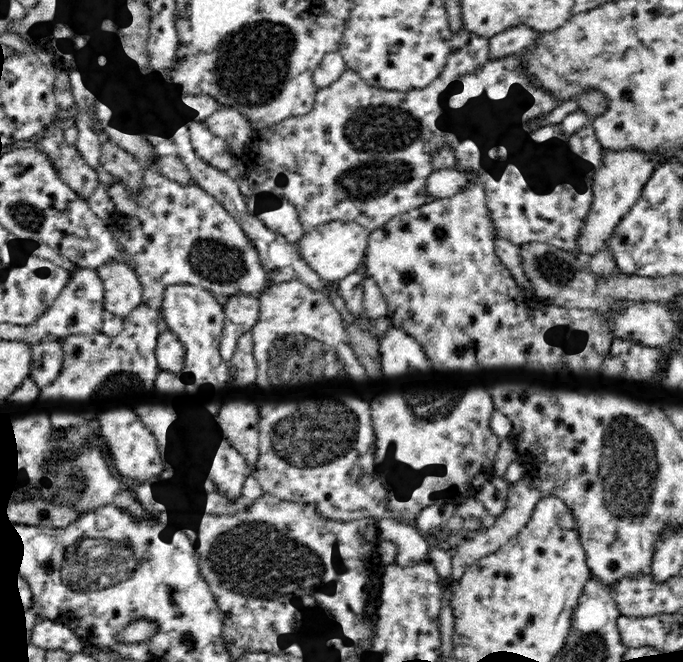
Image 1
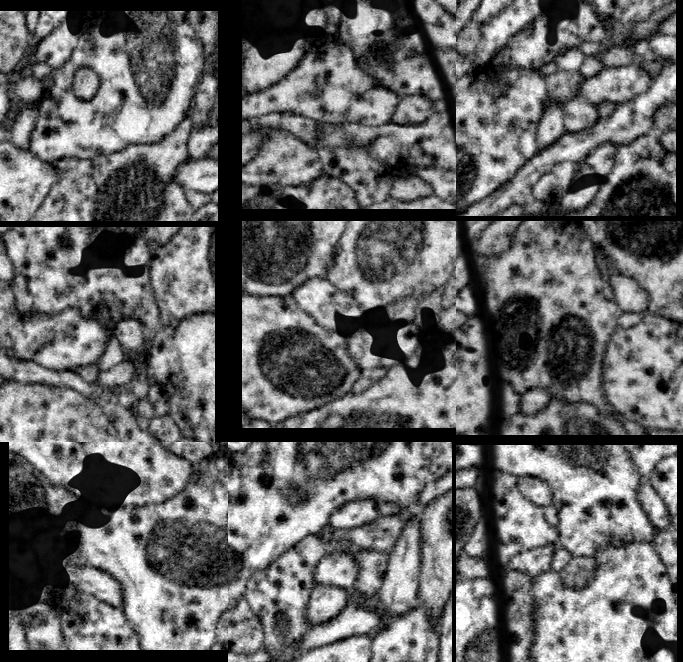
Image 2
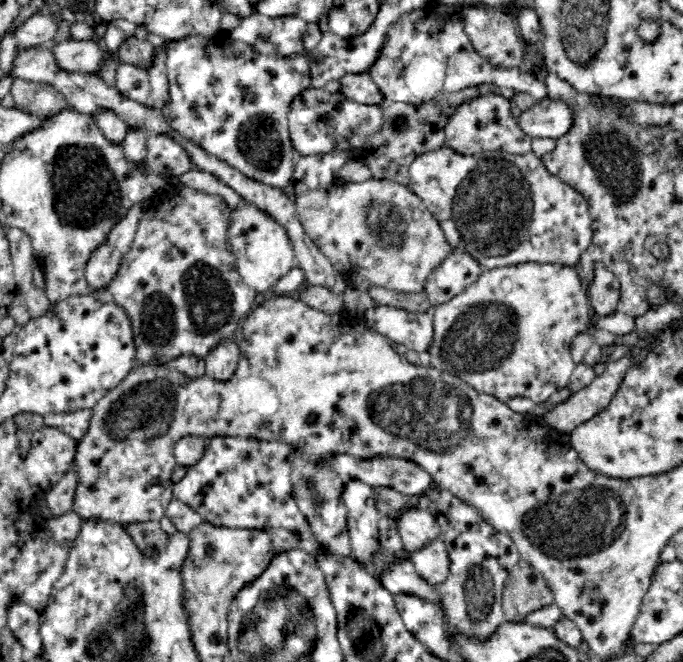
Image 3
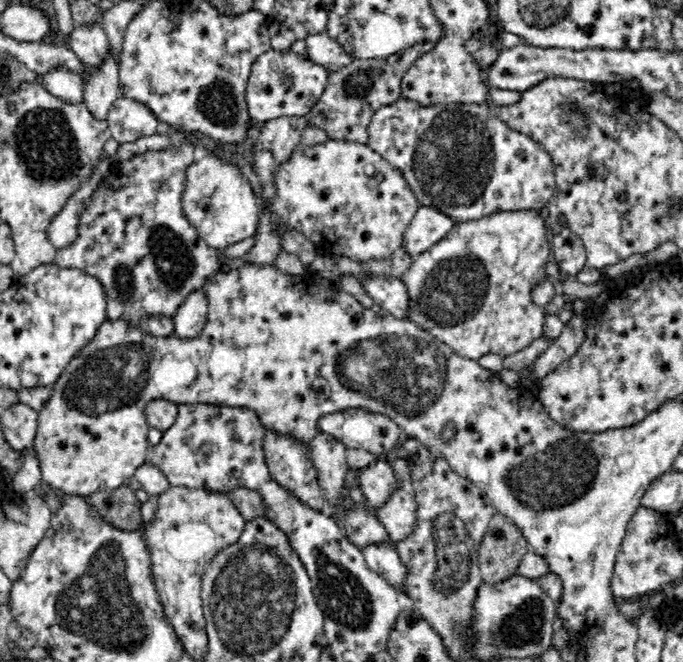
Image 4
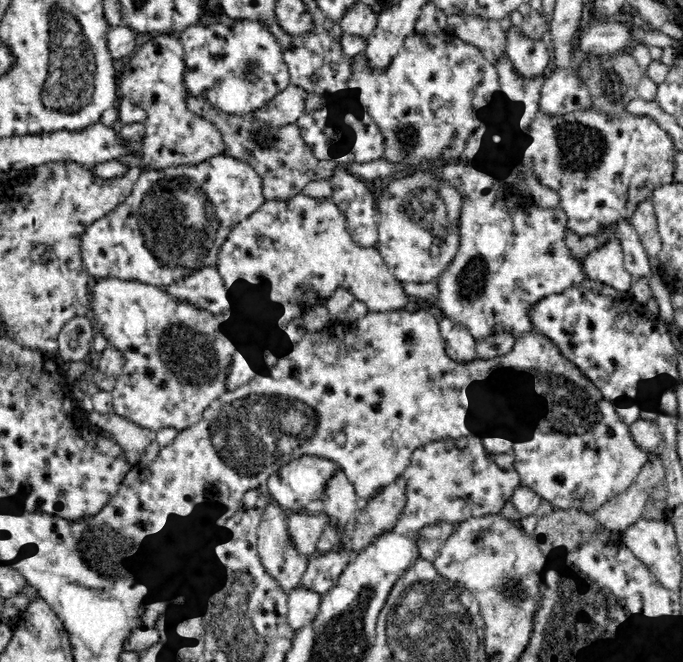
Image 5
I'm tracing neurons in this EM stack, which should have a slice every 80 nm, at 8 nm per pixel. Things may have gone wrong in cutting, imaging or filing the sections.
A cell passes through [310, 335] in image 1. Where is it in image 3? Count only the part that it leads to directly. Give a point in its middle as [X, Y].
[377, 232]

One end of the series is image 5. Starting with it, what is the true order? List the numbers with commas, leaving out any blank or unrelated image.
5, 4, 3, 2, 1

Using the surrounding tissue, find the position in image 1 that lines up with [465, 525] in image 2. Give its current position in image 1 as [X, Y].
[565, 258]

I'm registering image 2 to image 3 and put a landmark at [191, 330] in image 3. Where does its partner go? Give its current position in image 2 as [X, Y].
[535, 359]

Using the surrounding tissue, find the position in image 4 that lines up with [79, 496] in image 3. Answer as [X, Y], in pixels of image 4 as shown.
[52, 463]

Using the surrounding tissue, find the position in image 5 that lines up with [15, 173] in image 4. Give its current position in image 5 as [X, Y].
[614, 183]

